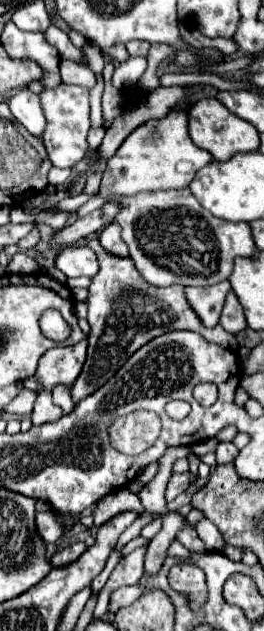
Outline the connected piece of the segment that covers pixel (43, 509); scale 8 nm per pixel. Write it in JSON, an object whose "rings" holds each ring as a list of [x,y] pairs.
{"rings":[[[38,501],[36,505],[36,529],[40,539],[46,545],[56,543],[56,539],[62,537],[62,531],[58,529],[58,523],[54,521],[54,517],[50,517],[50,507],[44,501]]]}

